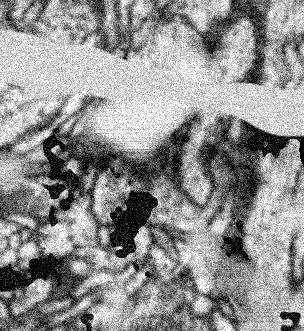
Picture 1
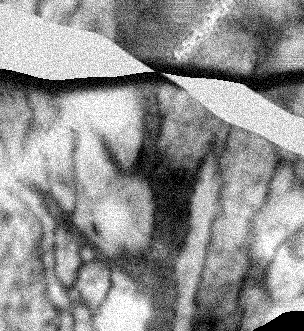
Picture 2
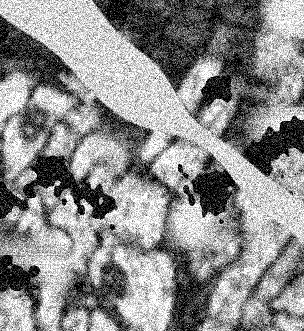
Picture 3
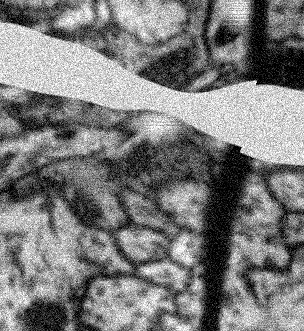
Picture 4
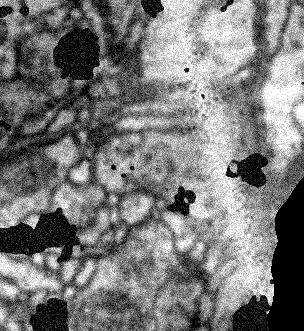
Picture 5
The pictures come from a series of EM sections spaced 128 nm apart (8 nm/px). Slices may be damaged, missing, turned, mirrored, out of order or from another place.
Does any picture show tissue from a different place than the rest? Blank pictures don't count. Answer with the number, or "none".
4

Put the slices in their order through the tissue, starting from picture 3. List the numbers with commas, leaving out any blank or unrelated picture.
3, 2, 1, 5

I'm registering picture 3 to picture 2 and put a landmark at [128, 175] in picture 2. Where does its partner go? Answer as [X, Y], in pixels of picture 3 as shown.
[161, 220]

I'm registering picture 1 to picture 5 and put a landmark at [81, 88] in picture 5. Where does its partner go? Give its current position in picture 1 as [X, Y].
[77, 106]

